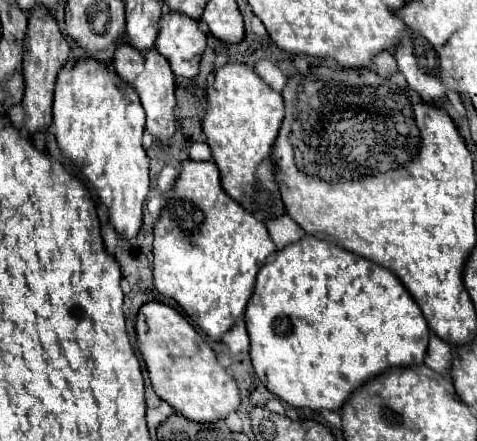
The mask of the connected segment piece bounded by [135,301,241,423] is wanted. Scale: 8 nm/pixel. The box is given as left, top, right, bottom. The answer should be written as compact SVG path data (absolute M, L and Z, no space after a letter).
M147 303L137 315L135 329L153 389L177 413L189 421L213 423L225 421L231 411L239 409L241 395L235 379L217 363L213 349L179 311L163 303Z

